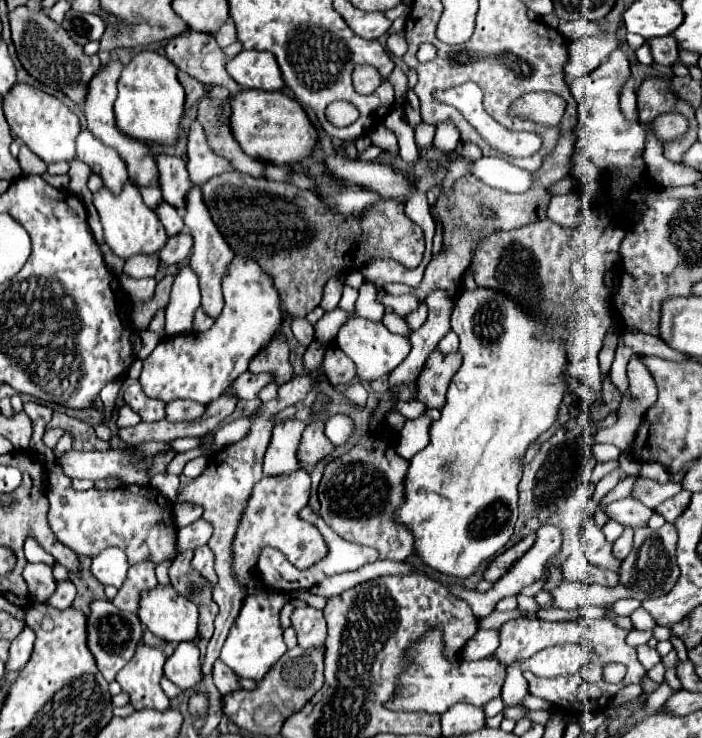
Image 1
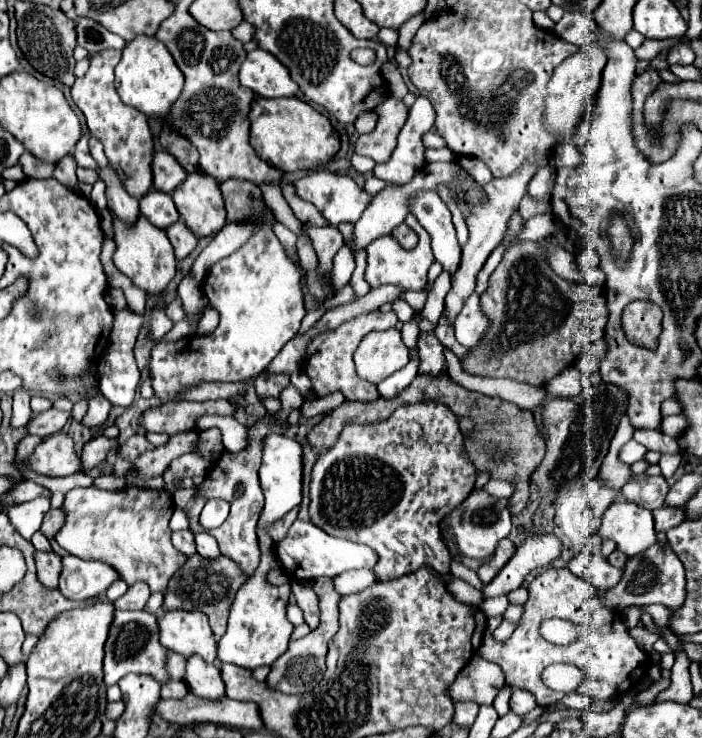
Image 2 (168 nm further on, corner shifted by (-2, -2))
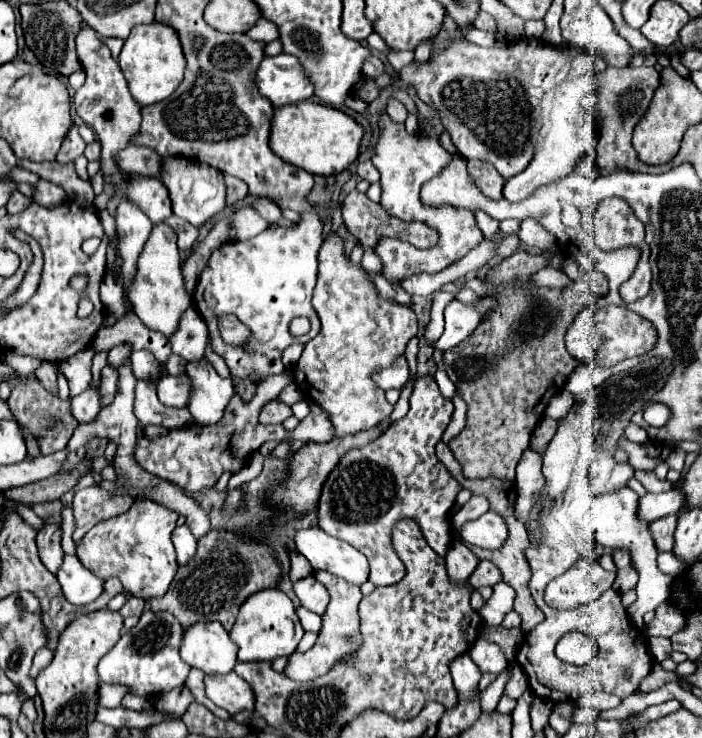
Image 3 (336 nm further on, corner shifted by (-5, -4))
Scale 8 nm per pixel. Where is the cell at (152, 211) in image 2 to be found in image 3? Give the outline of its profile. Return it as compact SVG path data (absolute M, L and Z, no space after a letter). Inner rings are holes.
M132 176L126 196L130 202L136 202L140 206L140 210L152 220L152 224L164 222L172 216L168 190L158 178Z

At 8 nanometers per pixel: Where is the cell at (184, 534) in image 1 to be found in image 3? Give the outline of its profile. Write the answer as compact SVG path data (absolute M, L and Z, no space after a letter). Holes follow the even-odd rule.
M186 524L174 528L172 542L178 552L178 564L186 564L196 554L196 540L194 540L192 532L186 528Z

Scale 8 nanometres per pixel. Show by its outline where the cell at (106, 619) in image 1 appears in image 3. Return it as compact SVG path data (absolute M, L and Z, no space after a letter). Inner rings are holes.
M146 610L142 622L132 630L124 632L118 644L100 660L98 664L100 680L106 684L124 684L130 688L132 694L140 696L162 694L182 686L190 672L190 666L178 654L182 632L184 628L168 612Z

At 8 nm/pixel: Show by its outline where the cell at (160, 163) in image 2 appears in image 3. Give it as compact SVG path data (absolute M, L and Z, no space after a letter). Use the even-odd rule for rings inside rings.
M132 146L118 154L118 164L130 174L140 174L148 178L162 176L162 156L146 146Z

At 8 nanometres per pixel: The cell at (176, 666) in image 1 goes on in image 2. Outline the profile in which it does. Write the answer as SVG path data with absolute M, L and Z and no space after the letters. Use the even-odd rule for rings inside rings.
M199 656L187 658L187 670L185 670L183 682L189 686L193 694L207 700L217 700L227 696L221 670L217 666L203 662Z

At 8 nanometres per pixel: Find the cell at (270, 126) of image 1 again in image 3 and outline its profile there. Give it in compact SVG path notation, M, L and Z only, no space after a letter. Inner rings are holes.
M296 102L274 108L272 126L270 126L270 148L278 158L296 168L302 168L310 174L330 176L346 170L358 156L358 144L362 140L362 126L356 124L344 112L314 104L314 102Z

